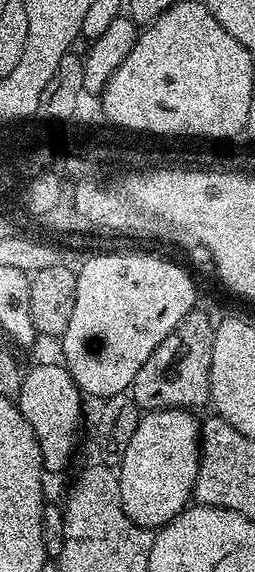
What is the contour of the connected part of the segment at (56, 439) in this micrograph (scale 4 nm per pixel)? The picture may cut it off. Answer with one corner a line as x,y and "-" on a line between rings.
61,363
38,364
35,368
25,369
16,403
28,426
32,426
32,434
36,434
42,466
47,473
68,467
74,456
78,431
82,428
82,400
84,401
82,389

